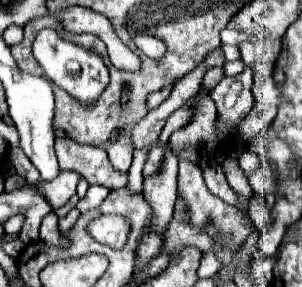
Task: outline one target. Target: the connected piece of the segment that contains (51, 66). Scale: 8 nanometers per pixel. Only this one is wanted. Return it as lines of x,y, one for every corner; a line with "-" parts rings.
45,28
37,34
33,42
33,54
37,62
43,66
47,78
53,80
63,90
67,90
73,98
81,100
83,104
93,104
99,98
99,94
105,90
105,86
109,84
109,70
103,58
91,48
83,48
79,44
73,44
61,38
59,32
53,28

